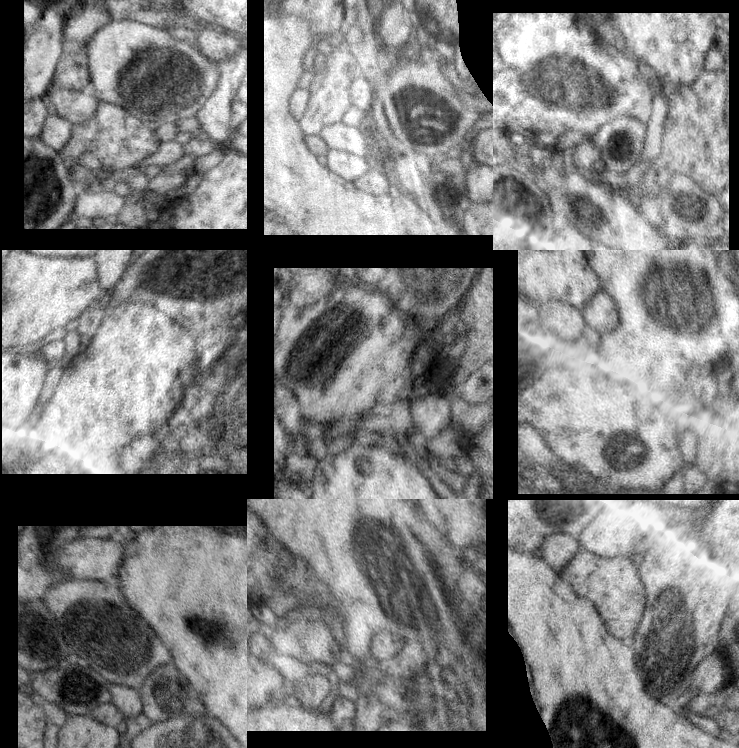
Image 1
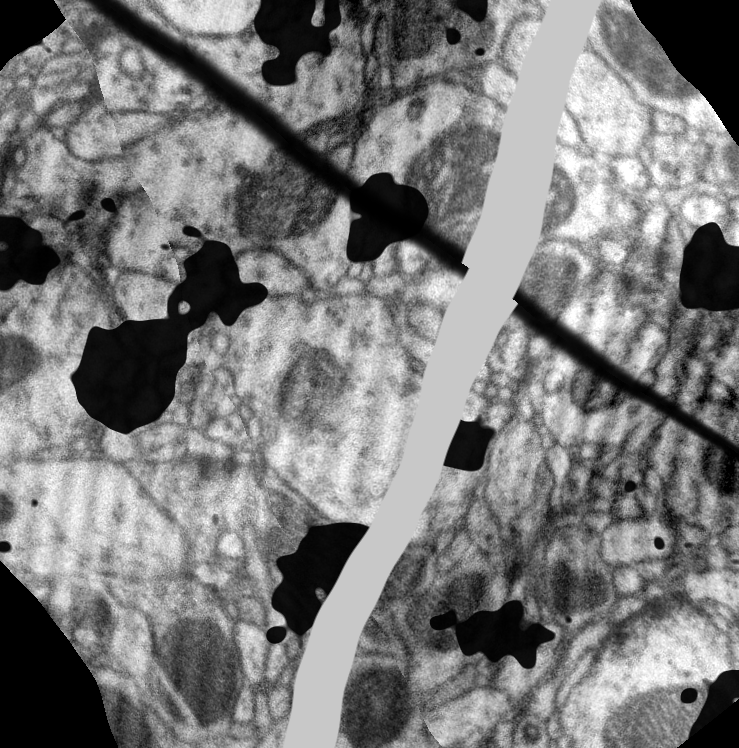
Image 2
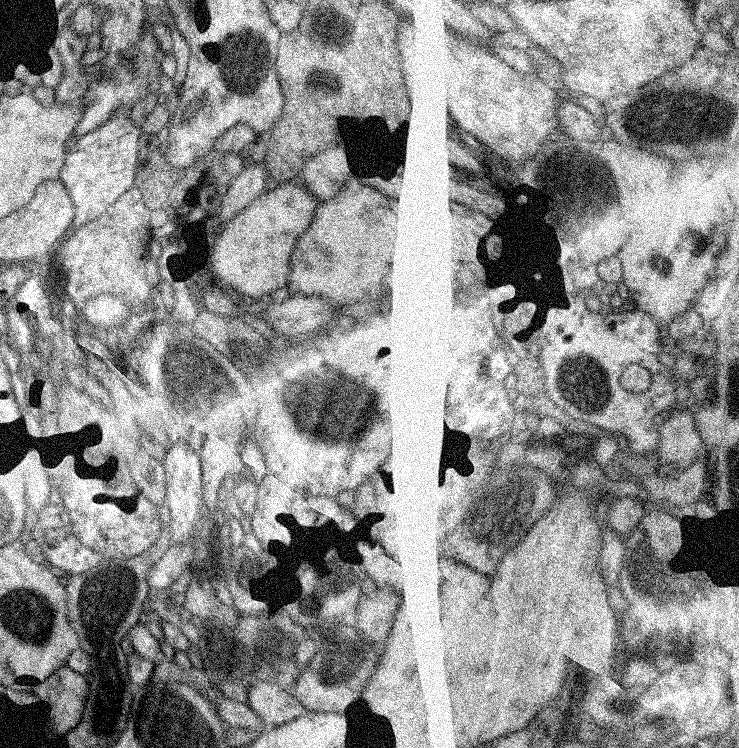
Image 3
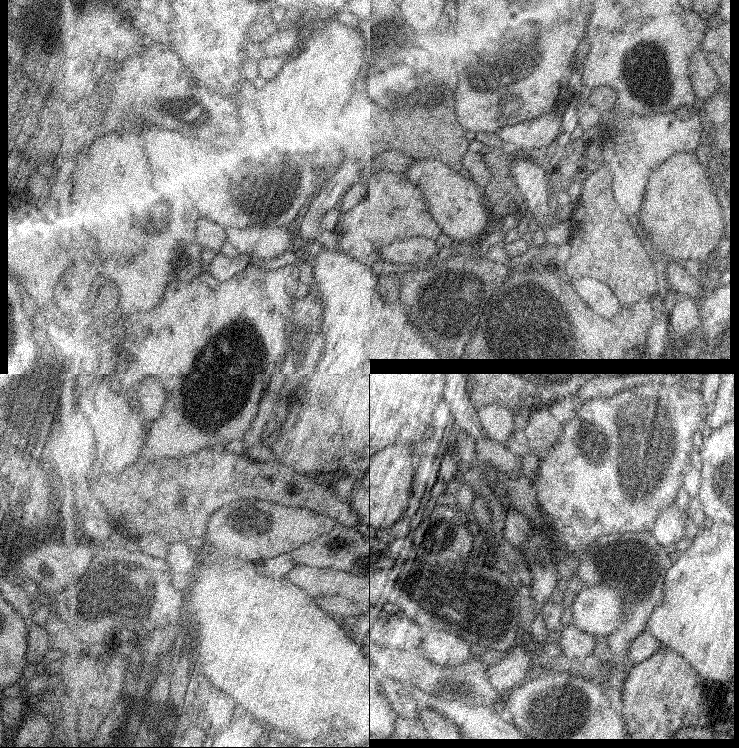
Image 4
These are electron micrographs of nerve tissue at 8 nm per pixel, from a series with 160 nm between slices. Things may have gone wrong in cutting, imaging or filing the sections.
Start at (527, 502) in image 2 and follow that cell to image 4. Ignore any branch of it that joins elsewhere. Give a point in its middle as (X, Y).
(382, 484)

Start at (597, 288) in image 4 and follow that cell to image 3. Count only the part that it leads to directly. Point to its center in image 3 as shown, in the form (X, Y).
(107, 310)

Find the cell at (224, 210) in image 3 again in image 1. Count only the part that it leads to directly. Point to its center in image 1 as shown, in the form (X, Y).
(566, 321)

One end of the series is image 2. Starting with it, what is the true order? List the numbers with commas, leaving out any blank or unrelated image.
2, 1, 3, 4

